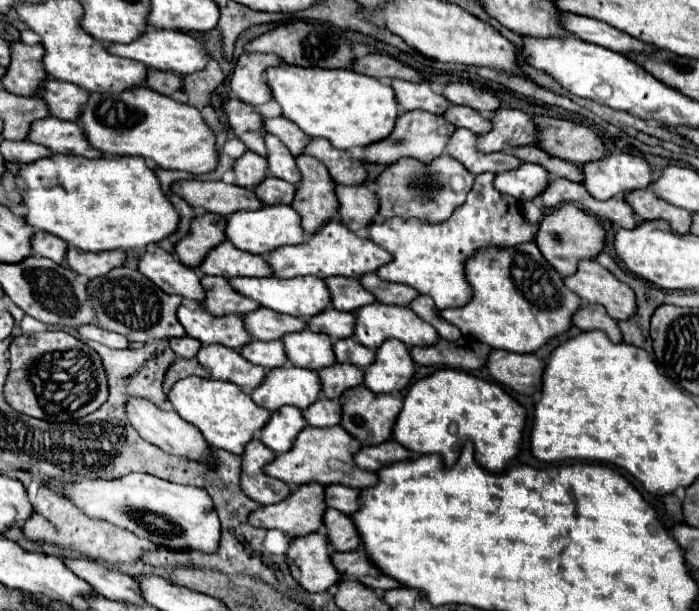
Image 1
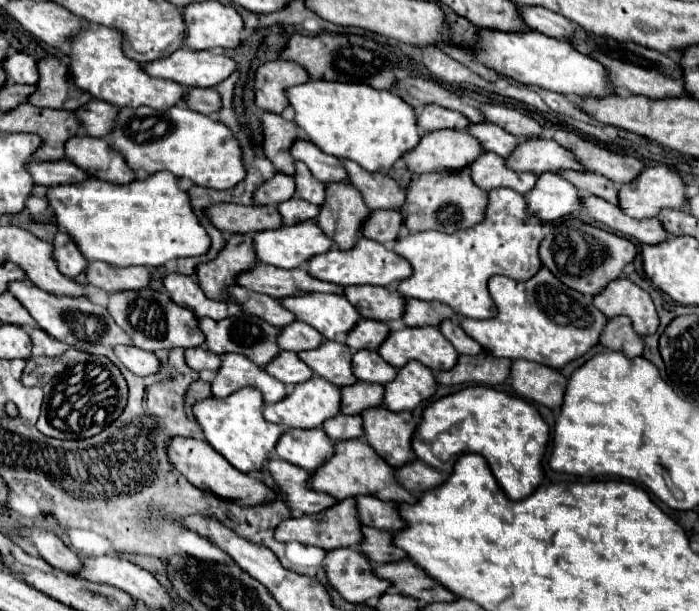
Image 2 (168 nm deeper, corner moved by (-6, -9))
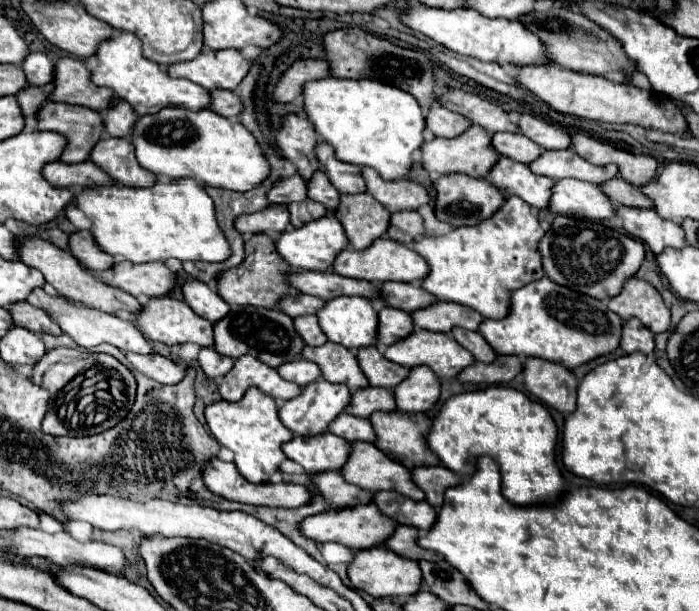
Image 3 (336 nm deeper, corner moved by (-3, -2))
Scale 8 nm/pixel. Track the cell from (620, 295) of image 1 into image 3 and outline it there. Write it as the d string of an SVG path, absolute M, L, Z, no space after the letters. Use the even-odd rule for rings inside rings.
M633 276L625 280L621 292L609 298L607 306L623 320L627 320L629 316L639 318L643 326L649 328L653 334L669 330L669 322L671 322L669 308L663 304L661 294L641 278Z

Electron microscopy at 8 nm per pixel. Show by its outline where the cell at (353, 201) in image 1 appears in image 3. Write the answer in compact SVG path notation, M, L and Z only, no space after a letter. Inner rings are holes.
M395 212L391 214L389 230L385 232L385 236L401 244L411 244L415 238L423 236L423 218L419 216L419 212Z

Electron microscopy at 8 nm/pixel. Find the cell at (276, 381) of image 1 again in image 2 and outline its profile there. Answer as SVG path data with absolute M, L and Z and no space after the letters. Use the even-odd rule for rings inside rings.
M316 375L310 381L296 385L294 391L282 401L264 407L266 421L288 427L288 429L316 429L316 427L322 427L324 421L336 417L338 413L340 413L340 387Z

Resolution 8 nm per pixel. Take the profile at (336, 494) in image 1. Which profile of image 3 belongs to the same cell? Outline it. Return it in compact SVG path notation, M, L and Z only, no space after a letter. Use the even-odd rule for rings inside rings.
M375 492L373 502L387 518L395 518L399 524L413 526L417 530L429 530L429 526L433 526L437 518L435 508L429 506L425 500L415 502L397 492Z

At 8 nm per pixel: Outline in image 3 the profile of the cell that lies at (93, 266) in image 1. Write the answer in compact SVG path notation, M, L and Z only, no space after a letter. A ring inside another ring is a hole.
M115 262L111 268L111 286L117 286L133 296L161 296L173 288L175 274L163 262Z

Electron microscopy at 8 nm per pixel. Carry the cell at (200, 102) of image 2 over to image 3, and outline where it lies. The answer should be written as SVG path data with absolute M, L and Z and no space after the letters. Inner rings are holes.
M211 90L211 102L209 102L209 108L221 116L227 116L227 118L235 118L241 110L243 110L243 104L239 100L239 96L231 90Z

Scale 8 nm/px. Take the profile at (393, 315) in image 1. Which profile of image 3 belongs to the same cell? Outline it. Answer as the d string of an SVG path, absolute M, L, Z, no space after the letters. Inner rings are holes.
M413 330L407 338L395 342L395 346L387 346L383 348L383 356L387 360L393 360L395 364L401 364L405 368L413 368L419 364L429 366L437 376L457 376L461 368L469 366L475 362L473 354L469 354L469 350L465 350L461 344L455 342L455 338L451 338L449 334L437 334L437 332L429 332L429 330Z

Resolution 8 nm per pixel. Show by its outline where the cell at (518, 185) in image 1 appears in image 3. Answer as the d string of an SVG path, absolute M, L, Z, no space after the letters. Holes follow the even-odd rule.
M575 178L555 180L547 210L579 218L611 218L615 204L595 184Z

